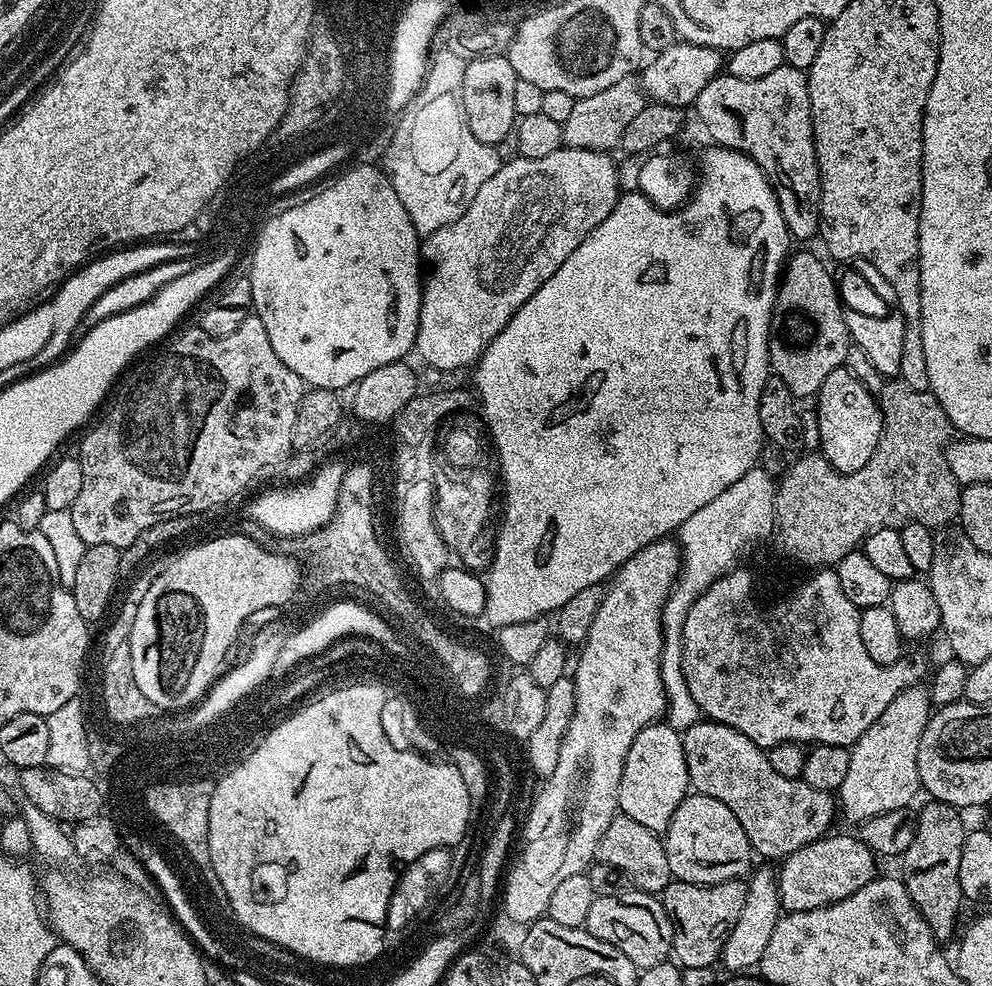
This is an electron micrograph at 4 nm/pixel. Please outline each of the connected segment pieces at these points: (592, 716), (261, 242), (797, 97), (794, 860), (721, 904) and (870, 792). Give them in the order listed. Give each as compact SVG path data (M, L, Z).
M661 538L642 546L642 550L638 550L631 556L625 564L607 581L604 588L604 597L598 606L598 610L594 614L594 620L590 622L590 628L586 634L582 647L579 649L580 657L575 657L574 671L571 673L570 679L574 686L574 707L572 707L572 717L564 731L564 737L560 739L560 749L558 750L558 760L554 766L554 770L543 781L544 789L536 796L536 801L532 804L532 809L528 812L528 817L524 820L524 837L519 837L518 848L520 844L520 861L516 865L507 869L506 875L502 880L502 892L504 888L504 906L502 912L514 920L525 925L529 925L534 920L541 919L547 913L550 904L550 897L554 894L554 889L564 879L570 878L570 874L578 874L584 872L585 869L593 863L596 847L598 846L598 838L602 838L602 834L606 830L606 826L610 826L610 822L618 814L618 797L620 795L620 783L622 782L622 770L624 769L624 759L630 750L630 746L634 742L634 738L648 724L655 724L665 715L665 708L668 707L667 698L664 694L662 674L660 673L660 655L663 652L663 606L667 602L672 588L677 585L677 577L680 574L681 567L681 548L679 543L672 538Z
M362 165L352 166L343 173L344 180L339 184L338 190L324 192L323 198L317 198L314 206L299 208L298 214L280 217L272 220L262 238L255 242L253 262L250 267L250 277L255 291L252 294L252 307L255 315L262 318L262 326L266 326L266 334L270 334L270 346L274 346L274 354L304 379L305 385L313 388L330 388L333 390L351 389L370 370L378 370L378 366L392 364L395 360L404 360L407 352L413 351L420 317L420 290L422 287L422 261L420 249L421 237L416 235L414 222L410 222L410 214L406 214L406 206L398 198L394 186L388 181L379 167Z
M784 63L766 77L757 80L736 78L729 74L715 76L698 94L694 102L696 116L702 127L708 131L713 145L732 148L750 157L771 182L782 210L782 218L793 241L808 240L820 231L820 171L816 161L816 143L812 129L812 111L808 93L808 73L802 68L792 68Z
M859 835L822 836L819 840L794 850L794 854L790 854L785 860L779 861L776 885L781 909L785 913L814 910L825 908L827 904L833 904L842 898L850 898L854 890L877 879L876 862L877 854L861 842Z
M729 878L720 884L695 884L685 880L673 879L662 893L662 903L672 923L672 956L681 969L688 967L713 967L720 960L720 951L724 949L726 938L742 914L742 905L746 903L747 883L740 878Z
M924 686L907 688L851 745L850 770L838 793L838 808L853 826L859 826L878 814L907 809L916 792L921 791L916 755L929 715L929 689Z

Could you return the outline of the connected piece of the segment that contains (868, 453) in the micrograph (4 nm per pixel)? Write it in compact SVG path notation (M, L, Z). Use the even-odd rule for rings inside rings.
M841 366L822 382L814 397L816 432L820 435L819 451L835 472L857 472L870 462L878 442L884 437L884 414L877 397L854 374Z

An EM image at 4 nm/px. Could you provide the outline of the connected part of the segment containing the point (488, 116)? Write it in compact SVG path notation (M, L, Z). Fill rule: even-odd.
M483 54L469 59L466 63L466 74L462 78L462 102L466 105L466 122L470 122L470 131L478 142L495 146L506 138L517 127L518 115L514 108L514 86L517 80L514 66L504 54Z

